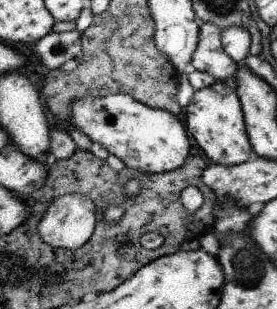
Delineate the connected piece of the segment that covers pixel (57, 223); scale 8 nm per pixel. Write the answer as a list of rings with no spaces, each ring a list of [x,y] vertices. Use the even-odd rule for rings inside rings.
[[[67,194],[57,197],[44,212],[39,232],[47,244],[75,250],[91,238],[97,221],[96,205],[89,197]]]

